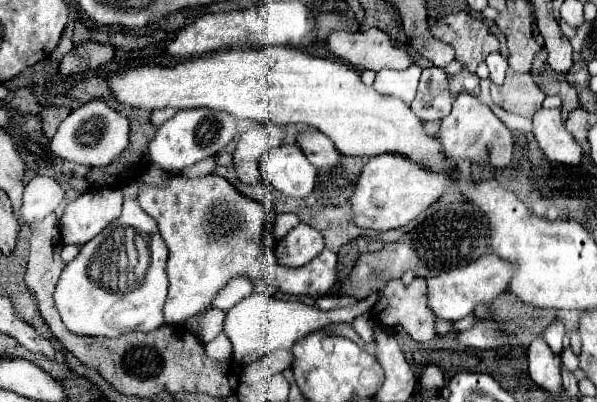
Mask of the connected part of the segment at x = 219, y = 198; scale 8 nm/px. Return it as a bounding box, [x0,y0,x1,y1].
[133,173,337,325]

